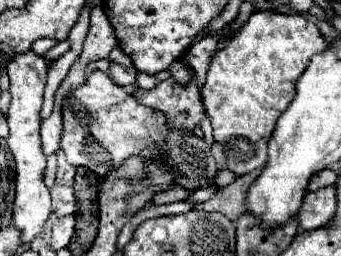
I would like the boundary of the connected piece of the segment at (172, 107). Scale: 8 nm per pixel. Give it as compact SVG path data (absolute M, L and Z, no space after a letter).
M192 75L192 81L188 81L186 85L180 85L172 77L168 77L152 89L136 87L132 95L138 103L162 111L168 125L178 131L194 133L194 129L202 125L202 119L206 115L196 75Z

